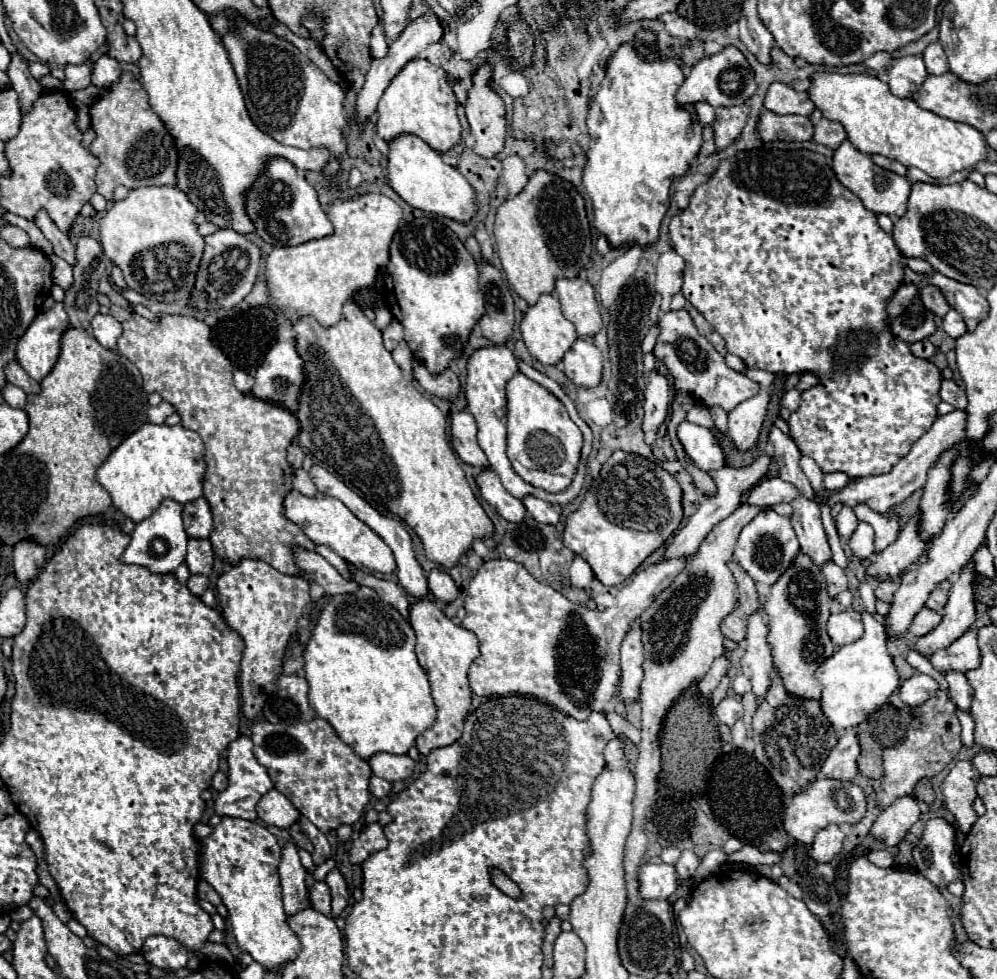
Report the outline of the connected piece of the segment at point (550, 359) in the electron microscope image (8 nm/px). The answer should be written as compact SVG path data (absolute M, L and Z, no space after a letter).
M543 294L537 304L529 306L523 314L519 328L521 328L521 336L523 336L527 350L541 364L557 364L563 358L563 354L571 348L571 344L577 340L575 326L563 316L561 304L553 294Z

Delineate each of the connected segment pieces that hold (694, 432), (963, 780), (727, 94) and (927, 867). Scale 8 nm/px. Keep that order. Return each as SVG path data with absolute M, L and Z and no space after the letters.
M685 420L677 428L677 438L685 448L685 454L691 458L691 462L699 470L709 472L709 470L719 470L725 466L723 452L711 430Z
M957 762L943 780L941 792L945 796L945 806L955 816L959 830L971 830L973 822L977 820L973 800L977 798L979 778L981 774L971 762Z
M727 46L719 54L703 58L693 66L693 70L689 72L689 76L685 78L685 82L679 88L677 102L679 102L679 106L707 102L713 108L719 108L719 106L729 108L729 106L745 104L755 94L755 90L757 90L757 84L753 80L753 70L747 64L745 56L737 48Z
M931 818L925 822L923 836L913 848L917 870L935 886L947 886L961 876L951 856L955 850L955 830L945 818Z

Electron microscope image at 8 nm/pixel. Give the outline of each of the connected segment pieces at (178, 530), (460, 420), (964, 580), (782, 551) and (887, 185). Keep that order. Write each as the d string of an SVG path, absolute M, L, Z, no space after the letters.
M167 498L161 502L161 506L155 510L155 514L151 514L149 518L145 518L143 522L139 522L135 526L135 530L131 534L131 544L123 552L121 562L145 566L157 574L175 572L175 568L185 560L187 540L189 538L187 538L185 526L183 526L183 504Z
M469 410L455 412L451 418L451 444L457 456L471 466L487 468L487 456L477 444L477 422Z
M965 566L959 578L953 582L943 620L929 634L917 638L913 650L921 656L931 658L937 650L951 646L957 638L961 638L969 626L975 622L975 596L973 596L973 578L975 572L971 566Z
M767 510L763 514L757 514L739 534L733 560L757 582L775 584L779 576L787 570L787 566L793 562L795 554L799 552L799 542L793 532L793 526L789 518L783 518L775 514L773 510Z
M845 140L835 150L833 172L845 188L849 188L851 192L855 192L861 198L861 202L867 210L871 210L875 214L887 214L891 218L899 218L905 214L909 192L911 192L911 184L907 182L907 178L903 178L895 172L889 172L885 168L879 168L869 156L865 156L857 148L853 148L853 144L849 140Z

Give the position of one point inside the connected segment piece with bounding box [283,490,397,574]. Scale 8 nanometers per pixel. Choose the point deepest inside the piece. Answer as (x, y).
(325, 520)

